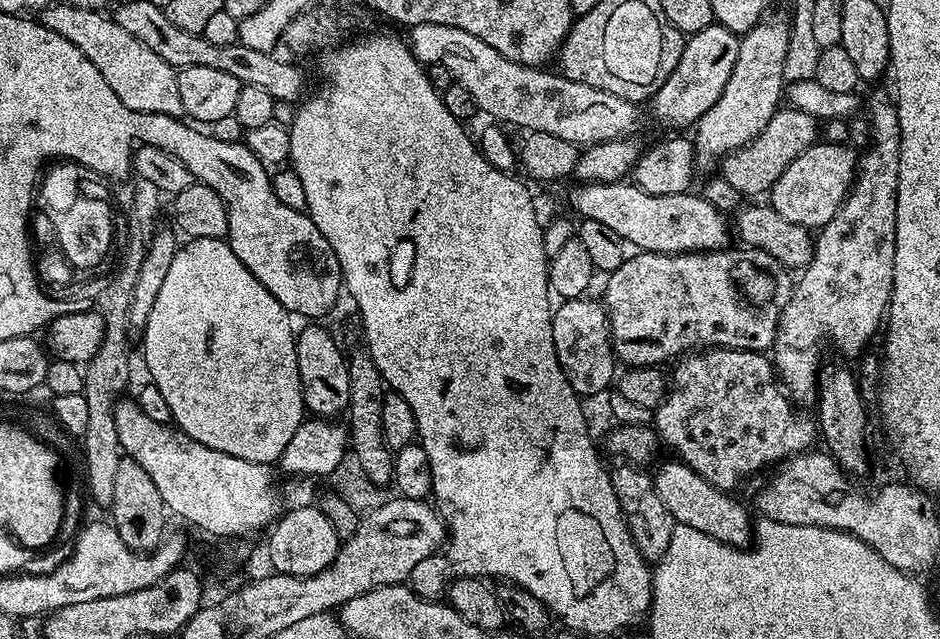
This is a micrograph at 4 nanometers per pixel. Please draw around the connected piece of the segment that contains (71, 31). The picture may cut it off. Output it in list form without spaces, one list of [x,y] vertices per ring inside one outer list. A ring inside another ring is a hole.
[[[54,2],[50,6],[40,9],[38,13],[39,23],[46,28],[54,30],[54,34],[62,34],[66,42],[78,46],[94,67],[98,70],[98,76],[104,80],[106,86],[114,94],[118,94],[118,102],[121,108],[127,108],[129,113],[139,114],[150,112],[152,115],[168,114],[179,117],[184,111],[182,98],[178,95],[177,69],[171,68],[150,46],[142,46],[134,34],[122,30],[118,22],[111,15],[103,11],[82,10],[70,2]]]

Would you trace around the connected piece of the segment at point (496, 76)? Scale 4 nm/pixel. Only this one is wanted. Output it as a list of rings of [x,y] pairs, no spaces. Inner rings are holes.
[[[413,24],[409,32],[412,33],[406,36],[406,43],[414,58],[425,66],[446,66],[453,81],[470,90],[477,109],[501,125],[513,124],[528,132],[566,138],[566,142],[577,146],[591,146],[631,137],[631,132],[640,124],[640,112],[636,109],[639,107],[633,101],[586,86],[586,82],[574,82],[556,70],[544,72],[548,70],[514,62],[498,54],[494,46],[486,46],[482,38],[466,34],[466,30],[437,24]]]

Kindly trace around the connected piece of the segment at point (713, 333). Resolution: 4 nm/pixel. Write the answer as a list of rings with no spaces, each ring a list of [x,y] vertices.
[[[729,246],[719,248],[716,252],[679,252],[677,256],[667,256],[664,252],[641,251],[632,255],[625,258],[622,266],[618,266],[618,270],[607,273],[605,280],[608,281],[604,284],[604,296],[602,295],[604,310],[608,314],[608,332],[612,335],[612,351],[615,352],[617,361],[621,365],[633,368],[654,368],[664,366],[667,360],[672,362],[685,354],[710,348],[741,348],[743,352],[764,352],[771,349],[772,343],[776,341],[782,312],[786,310],[786,302],[791,298],[793,289],[791,283],[784,284],[786,269],[773,256],[747,246]]]

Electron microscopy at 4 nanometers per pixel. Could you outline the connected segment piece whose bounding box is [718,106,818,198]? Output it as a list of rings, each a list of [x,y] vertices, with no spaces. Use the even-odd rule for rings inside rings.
[[[791,106],[781,107],[766,122],[766,130],[762,130],[746,146],[731,152],[728,157],[719,165],[719,175],[726,177],[730,186],[740,192],[744,198],[760,198],[763,194],[771,193],[774,182],[782,178],[782,170],[798,158],[811,144],[818,140],[818,122],[810,114]]]

